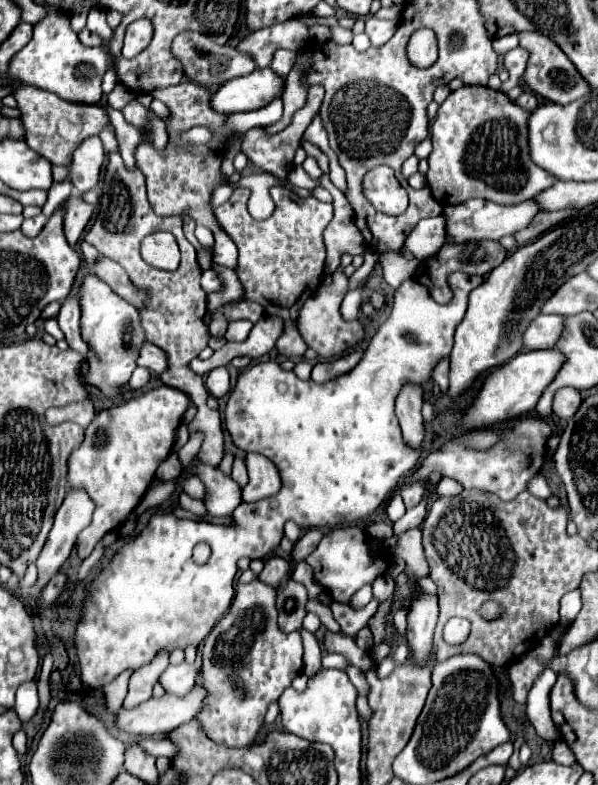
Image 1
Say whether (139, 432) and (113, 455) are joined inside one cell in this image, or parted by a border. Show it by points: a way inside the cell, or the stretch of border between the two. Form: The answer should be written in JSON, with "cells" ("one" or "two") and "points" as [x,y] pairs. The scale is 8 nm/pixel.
{"cells":"one","points":[[128,428]]}

